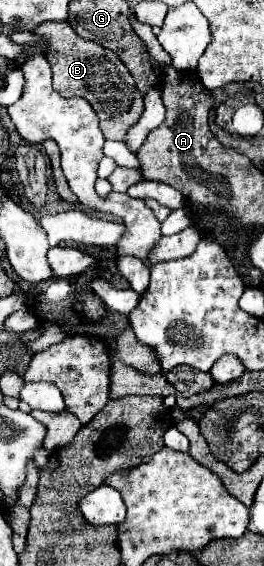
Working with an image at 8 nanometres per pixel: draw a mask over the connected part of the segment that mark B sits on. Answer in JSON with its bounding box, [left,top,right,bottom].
[35,21,143,141]

